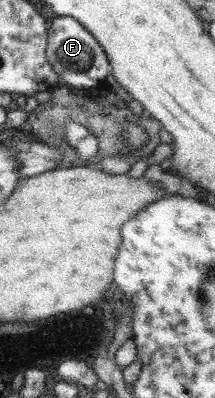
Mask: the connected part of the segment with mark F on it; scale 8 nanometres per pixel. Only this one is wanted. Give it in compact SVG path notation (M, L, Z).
M58 16L49 24L45 56L59 80L77 89L93 88L101 83L111 67L96 40L74 18Z

